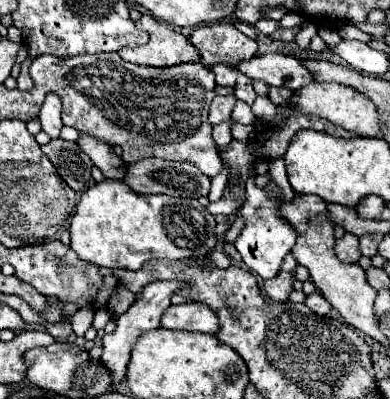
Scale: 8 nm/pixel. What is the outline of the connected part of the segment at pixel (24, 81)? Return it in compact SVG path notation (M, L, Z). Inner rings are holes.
M27 58L21 63L21 74L19 74L19 80L17 80L17 88L19 90L31 90L33 88L33 80L29 76L29 67L31 60Z

